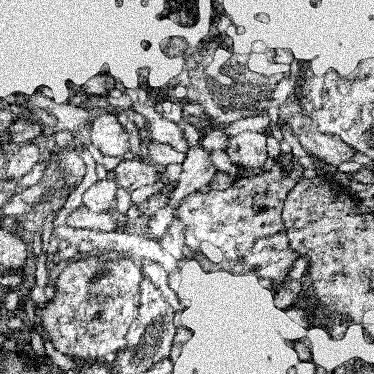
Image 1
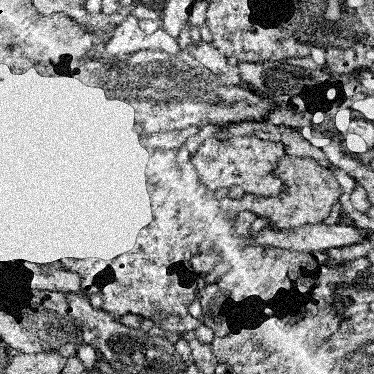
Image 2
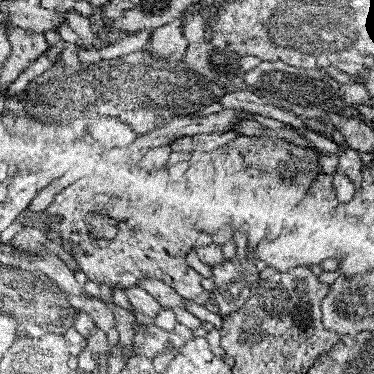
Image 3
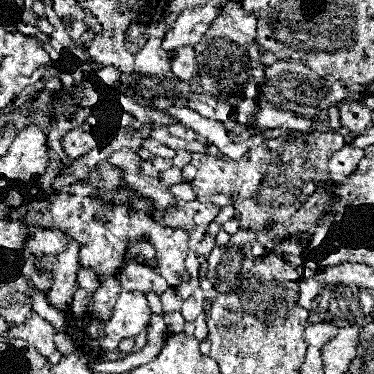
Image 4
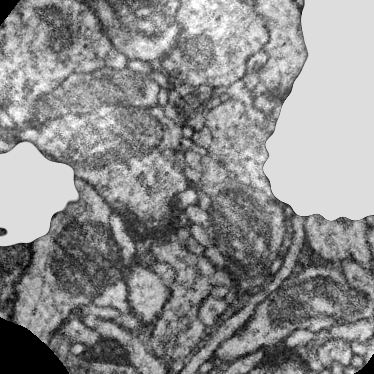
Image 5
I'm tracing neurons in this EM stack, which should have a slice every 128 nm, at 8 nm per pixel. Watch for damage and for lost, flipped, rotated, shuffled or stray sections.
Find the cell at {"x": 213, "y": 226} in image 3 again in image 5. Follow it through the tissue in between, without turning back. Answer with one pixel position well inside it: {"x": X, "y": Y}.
{"x": 247, "y": 209}

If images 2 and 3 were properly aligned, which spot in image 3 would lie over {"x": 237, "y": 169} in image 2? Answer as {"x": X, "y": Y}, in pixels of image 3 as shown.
{"x": 234, "y": 169}

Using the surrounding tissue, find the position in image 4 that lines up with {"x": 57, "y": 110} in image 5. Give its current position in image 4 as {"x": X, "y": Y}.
{"x": 341, "y": 172}

